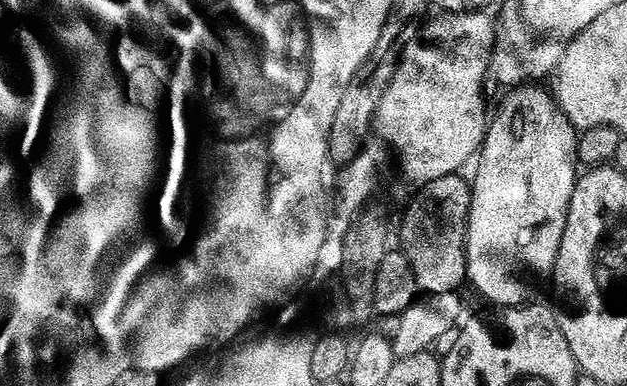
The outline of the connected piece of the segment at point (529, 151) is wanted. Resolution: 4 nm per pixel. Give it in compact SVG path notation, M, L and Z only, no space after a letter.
M519 85L507 90L498 107L498 112L489 116L486 125L486 136L482 138L482 145L478 148L474 167L474 179L470 183L470 208L468 209L468 221L466 222L466 283L474 286L490 303L495 303L495 308L521 307L527 301L533 300L534 286L538 279L551 274L556 261L556 253L560 249L560 237L564 237L564 221L568 217L568 201L572 197L572 189L580 174L580 164L576 145L578 144L579 132L564 117L560 105L554 100L553 94L546 91L542 85Z

